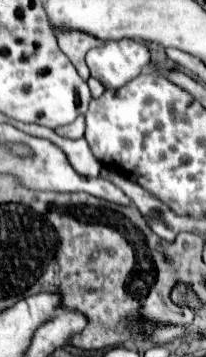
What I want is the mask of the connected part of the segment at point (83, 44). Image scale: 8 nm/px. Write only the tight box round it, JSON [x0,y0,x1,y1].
[58,31,104,81]

